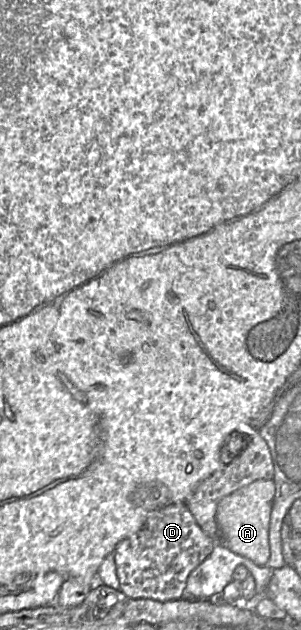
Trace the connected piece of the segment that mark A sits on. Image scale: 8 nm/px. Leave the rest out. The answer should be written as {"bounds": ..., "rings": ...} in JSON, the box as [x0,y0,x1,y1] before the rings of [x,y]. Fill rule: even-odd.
{"bounds":[216,479,275,566],"rings":[[[273,479],[257,480],[230,495],[223,497],[217,506],[216,521],[220,531],[220,543],[238,555],[265,566],[270,557],[269,523],[275,496]]]}

